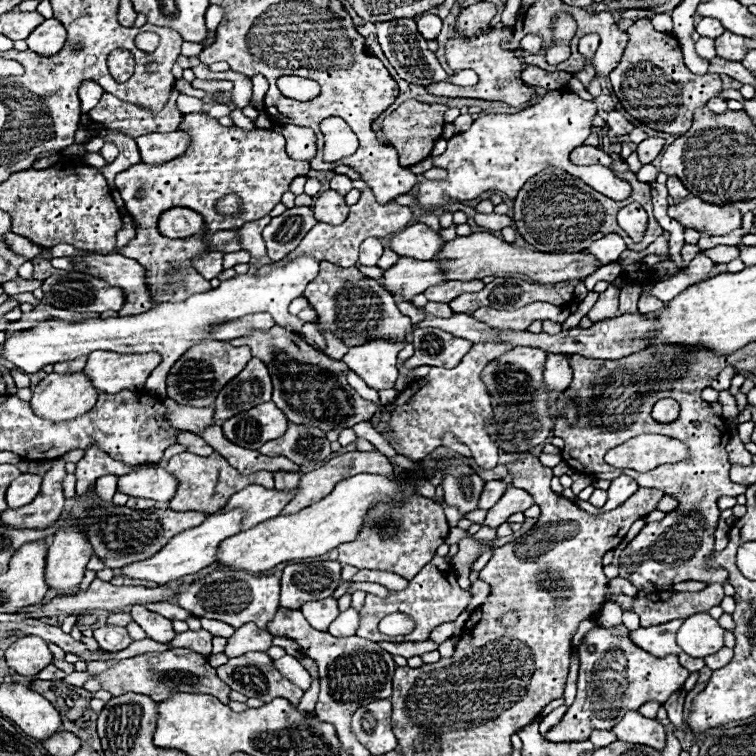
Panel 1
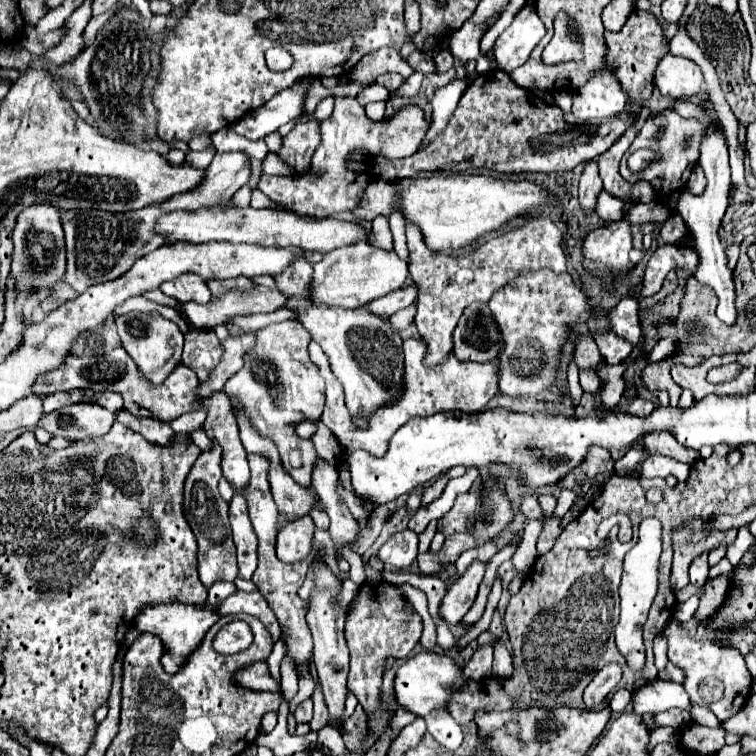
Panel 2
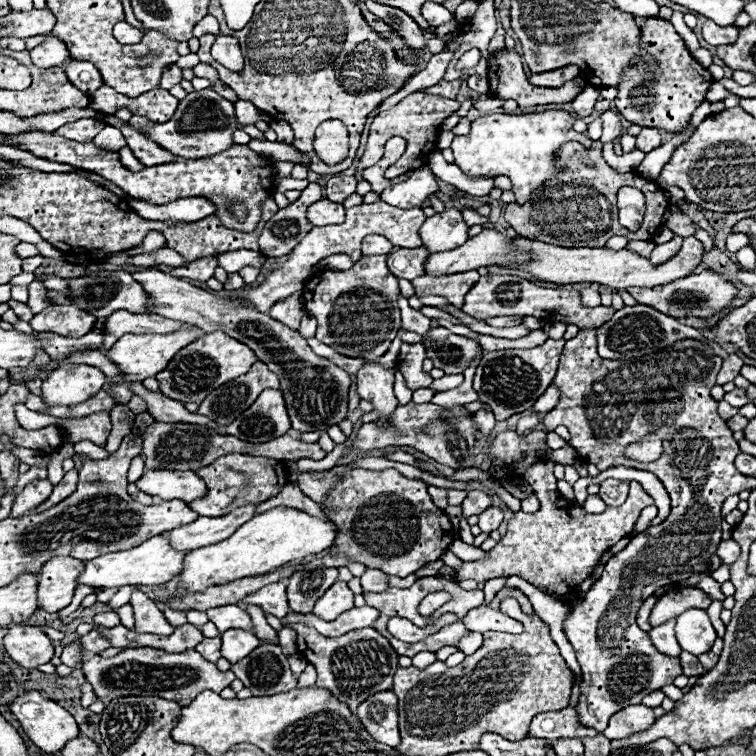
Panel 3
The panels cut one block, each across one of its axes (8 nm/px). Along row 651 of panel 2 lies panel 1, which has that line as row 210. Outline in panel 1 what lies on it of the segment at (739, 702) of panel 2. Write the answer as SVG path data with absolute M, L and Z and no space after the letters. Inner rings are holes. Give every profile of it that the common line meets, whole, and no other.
M686 198L668 208L668 216L678 220L684 228L694 228L702 236L722 236L738 230L742 214L736 208L706 204L700 198Z

